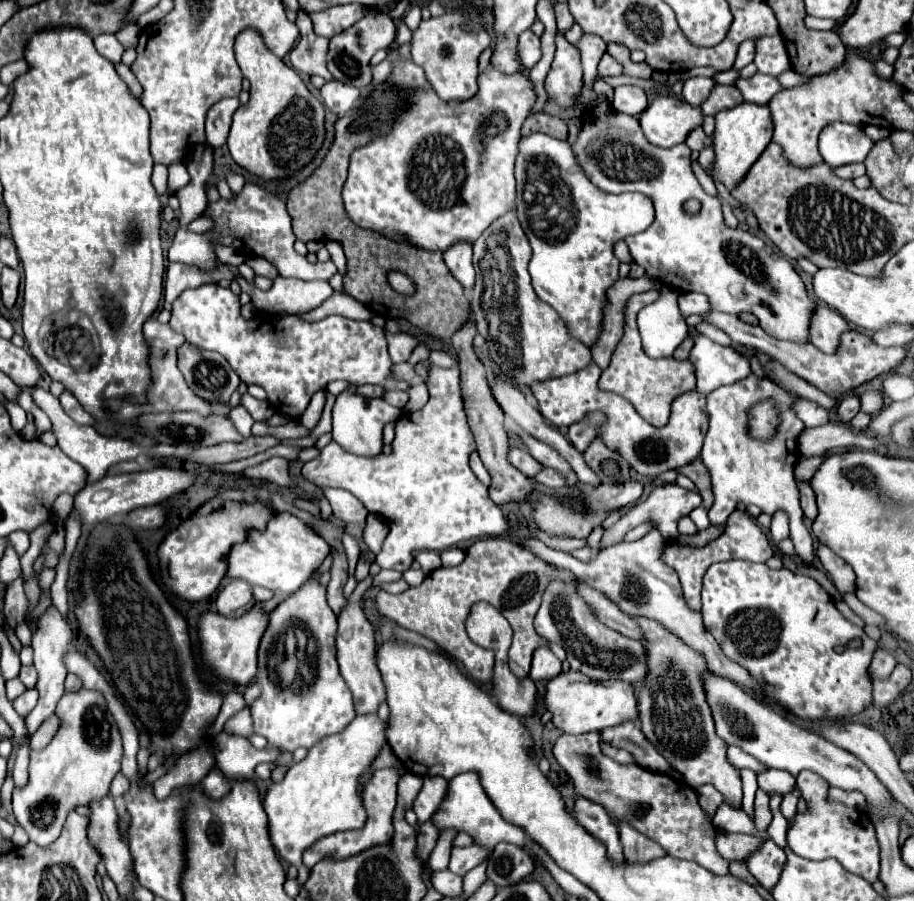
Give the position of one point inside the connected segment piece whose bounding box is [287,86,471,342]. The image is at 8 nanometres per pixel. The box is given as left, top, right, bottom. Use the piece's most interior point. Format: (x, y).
(439, 306)

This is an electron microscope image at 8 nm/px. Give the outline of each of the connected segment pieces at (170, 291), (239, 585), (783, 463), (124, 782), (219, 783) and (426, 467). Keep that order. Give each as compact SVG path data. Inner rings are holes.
M171 262L167 266L167 274L165 274L165 290L163 290L163 298L165 302L173 302L183 290L187 288L197 288L201 284L217 284L219 280L233 280L233 272L227 264L217 262L217 266L213 270L199 270L195 266L181 266Z
M233 580L225 588L219 590L215 600L217 612L223 616L239 618L253 606L253 594L251 586L245 580Z
M743 378L735 384L721 386L707 396L707 412L709 412L709 432L705 436L701 460L709 470L715 502L709 510L709 520L713 525L723 525L739 502L755 504L765 514L773 514L777 510L785 510L789 514L790 539L793 540L797 556L811 564L815 562L813 554L813 538L811 532L803 524L803 510L799 506L799 490L793 478L793 466L799 460L797 452L797 436L805 428L805 424L793 414L793 398L781 392L773 382L765 378ZM773 398L781 410L781 426L777 436L771 442L753 440L747 434L747 410L761 402Z
M119 772L111 782L109 794L117 800L115 801L117 802L115 803L115 806L120 816L123 812L126 812L122 797L123 794L129 790L129 788L130 782L121 772Z
M213 768L203 780L201 780L201 786L205 790L207 796L211 798L221 798L227 794L229 790L229 780L223 776L223 772L219 768Z
M459 368L429 370L429 402L419 412L409 412L399 418L393 440L393 454L377 458L357 458L347 454L337 442L327 444L321 456L303 466L303 476L317 486L333 486L351 492L363 502L369 512L381 514L389 524L389 536L377 564L405 572L415 552L443 552L461 540L507 536L509 520L501 508L489 498L487 486L477 482L469 468L469 454L475 450L475 438L463 420L463 398L459 388ZM431 386L439 386L439 392Z

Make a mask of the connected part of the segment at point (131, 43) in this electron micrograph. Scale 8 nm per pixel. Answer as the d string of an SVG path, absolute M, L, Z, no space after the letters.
M137 24L125 26L125 30L119 30L119 32L115 34L115 38L121 42L121 46L123 46L125 50L135 48L135 46L137 46L137 38L139 38L139 26L137 26Z

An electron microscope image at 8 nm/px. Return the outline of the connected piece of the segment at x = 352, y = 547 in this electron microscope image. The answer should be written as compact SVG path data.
M343 536L343 544L345 544L345 552L347 552L348 575L353 575L356 569L357 560L359 560L359 544L353 536Z

